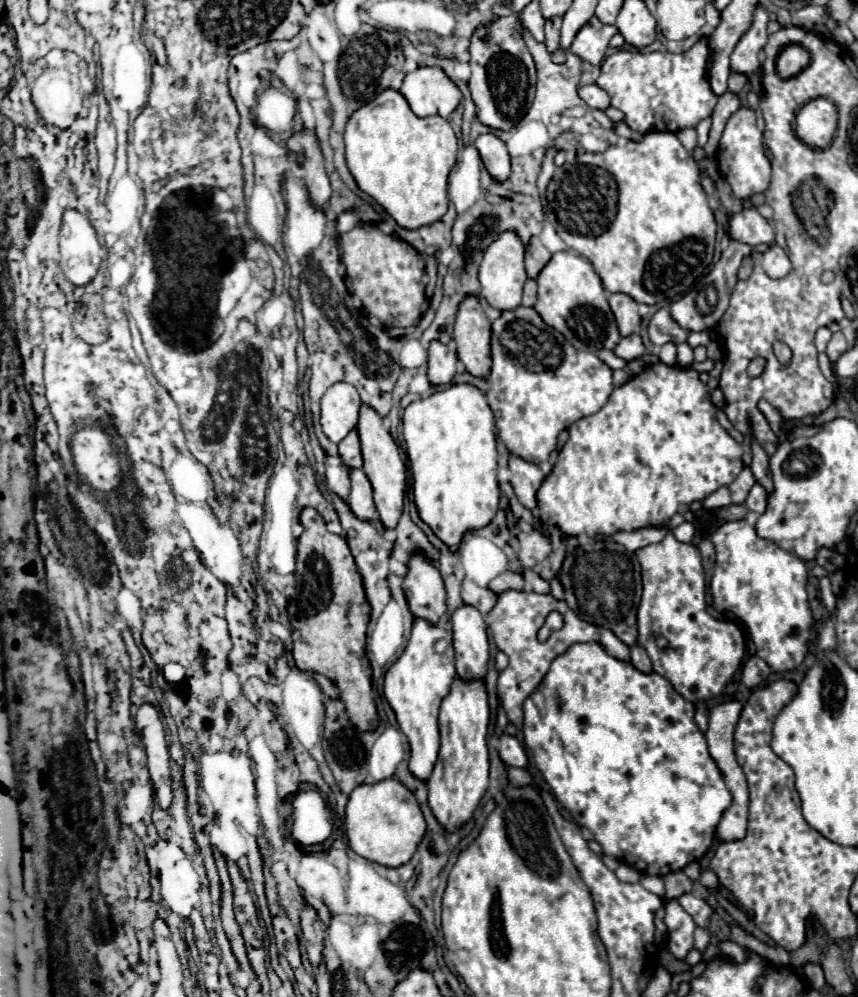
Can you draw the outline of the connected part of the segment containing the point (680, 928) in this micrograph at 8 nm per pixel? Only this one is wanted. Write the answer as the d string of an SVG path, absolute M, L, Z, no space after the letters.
M677 900L665 904L665 924L669 930L669 950L675 958L683 960L693 948L693 930L697 928L693 918L679 906Z

